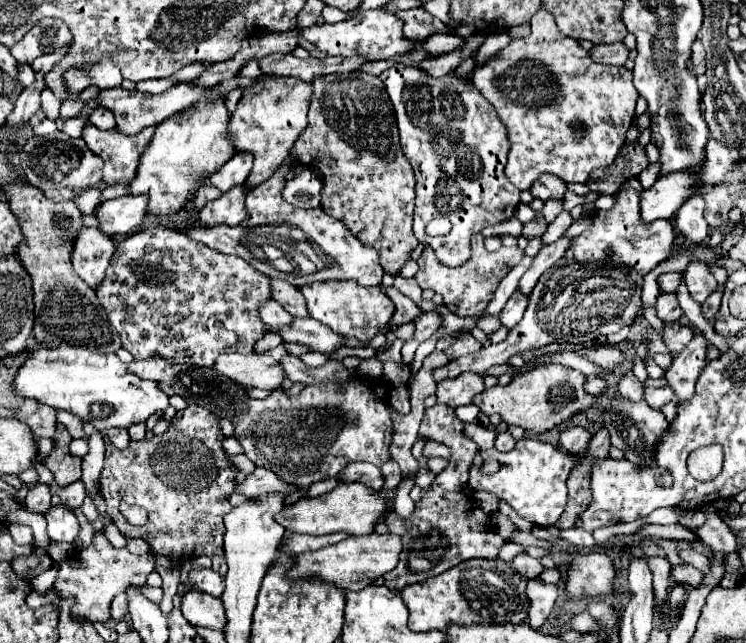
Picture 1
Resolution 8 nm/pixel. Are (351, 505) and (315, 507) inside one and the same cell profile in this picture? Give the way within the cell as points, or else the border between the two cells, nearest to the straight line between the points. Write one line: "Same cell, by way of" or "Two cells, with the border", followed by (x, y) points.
Same cell, by way of (333, 508)

